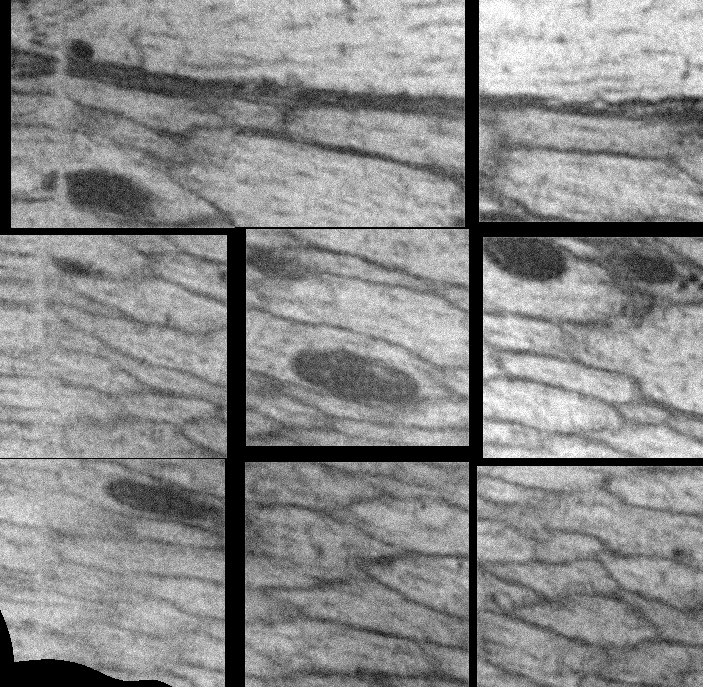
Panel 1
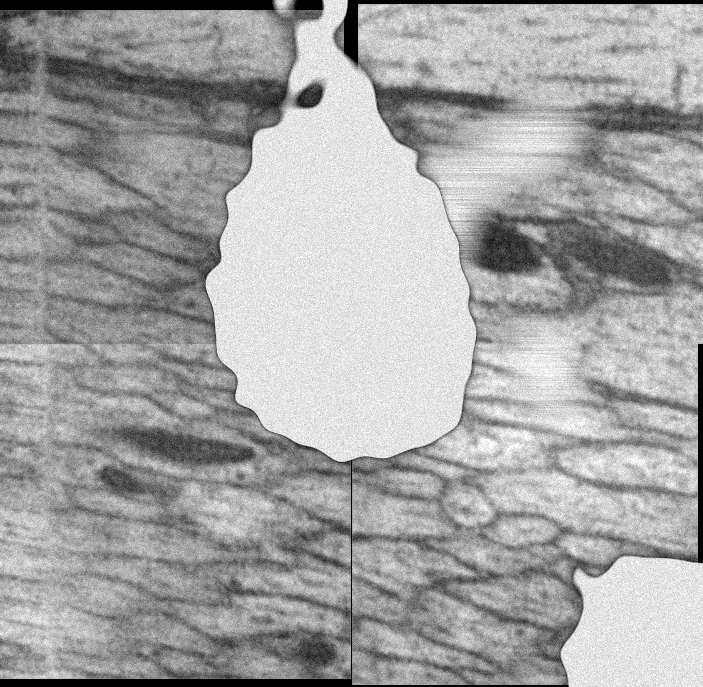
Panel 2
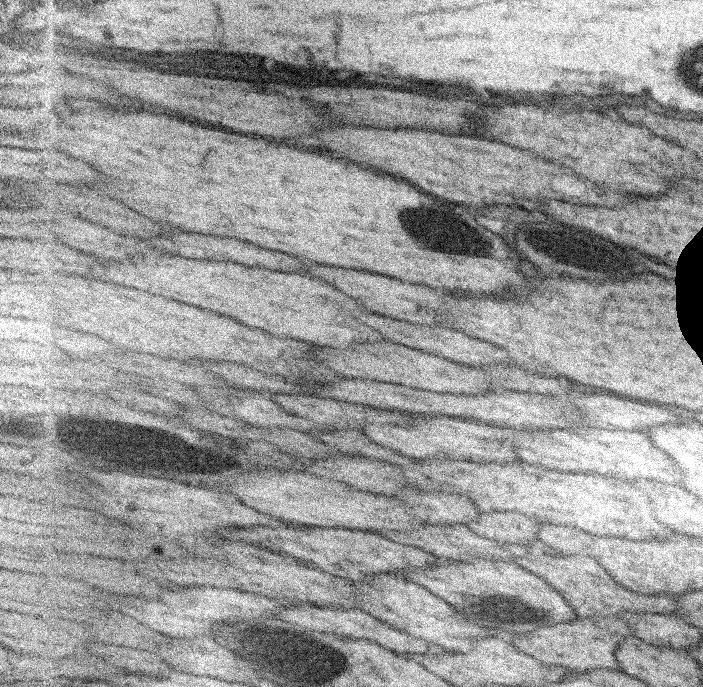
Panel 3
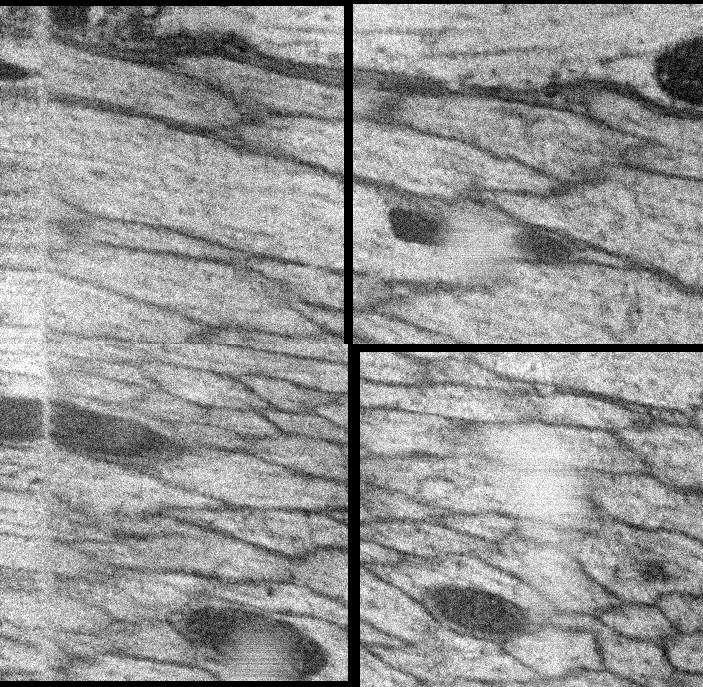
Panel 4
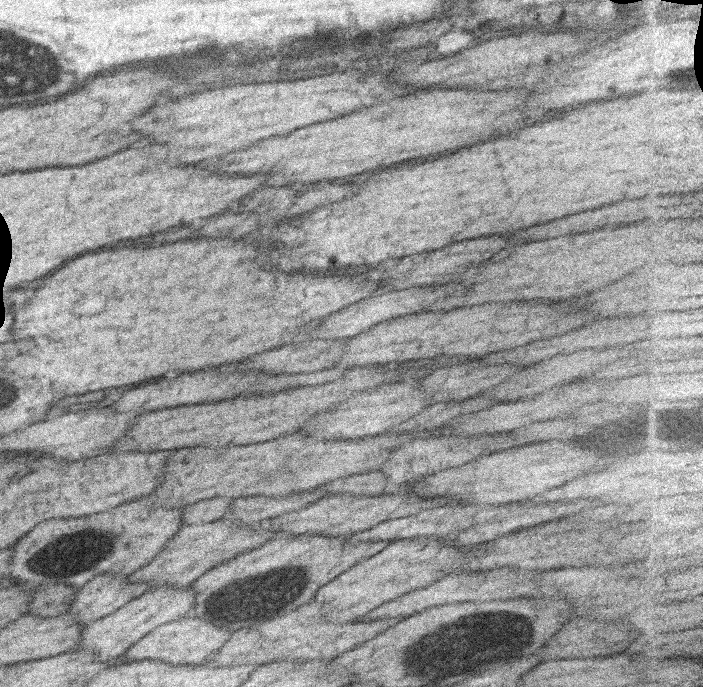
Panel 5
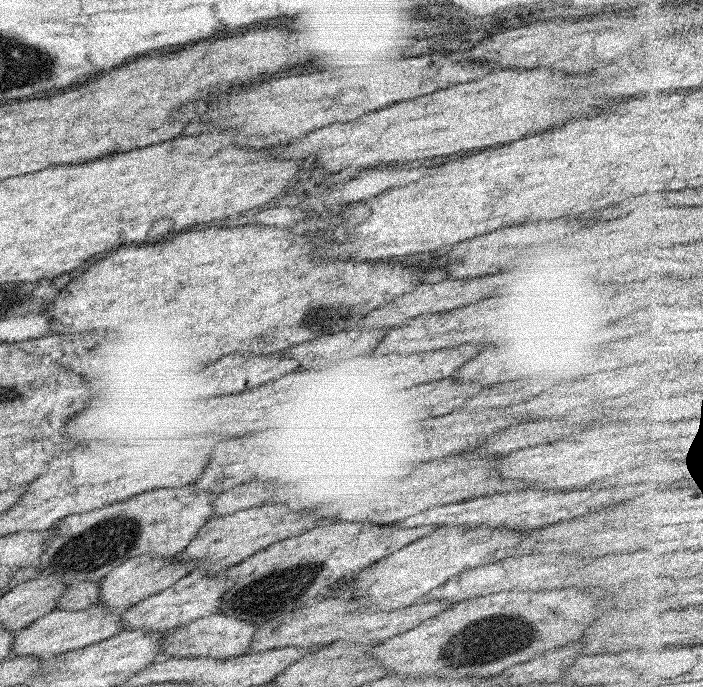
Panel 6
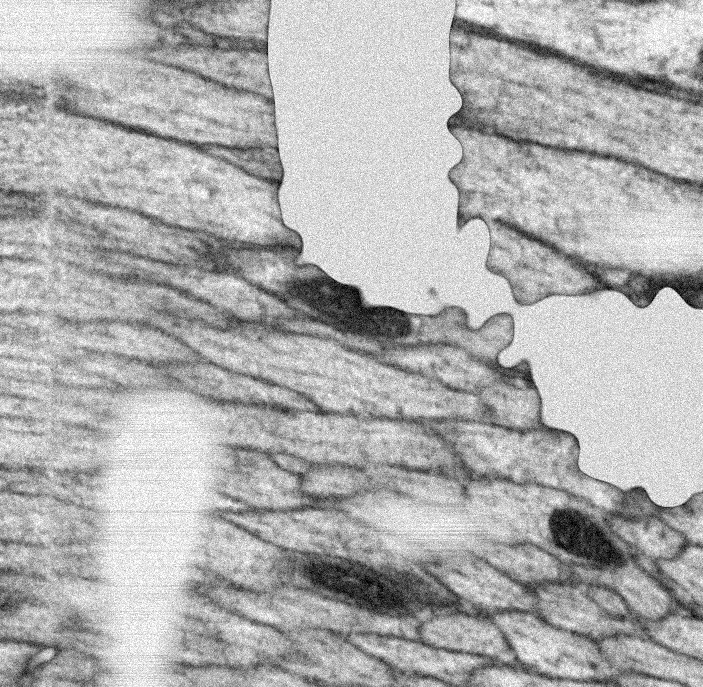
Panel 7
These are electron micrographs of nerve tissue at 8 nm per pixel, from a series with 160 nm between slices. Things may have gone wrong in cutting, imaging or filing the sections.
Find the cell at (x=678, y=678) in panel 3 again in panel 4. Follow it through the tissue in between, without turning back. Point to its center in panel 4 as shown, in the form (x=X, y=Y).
(x=638, y=661)

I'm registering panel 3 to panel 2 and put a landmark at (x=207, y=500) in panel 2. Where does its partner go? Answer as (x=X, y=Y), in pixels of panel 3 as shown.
(x=208, y=508)

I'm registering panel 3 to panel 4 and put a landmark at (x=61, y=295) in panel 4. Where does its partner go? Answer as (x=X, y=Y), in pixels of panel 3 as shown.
(x=69, y=290)

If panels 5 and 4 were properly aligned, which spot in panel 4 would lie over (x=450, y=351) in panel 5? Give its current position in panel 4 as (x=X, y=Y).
(x=248, y=344)

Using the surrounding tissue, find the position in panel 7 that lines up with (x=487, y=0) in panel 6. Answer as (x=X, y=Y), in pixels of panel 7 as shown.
(x=215, y=0)

